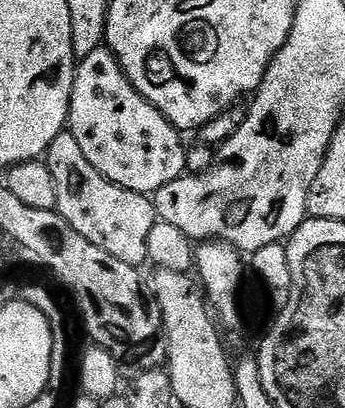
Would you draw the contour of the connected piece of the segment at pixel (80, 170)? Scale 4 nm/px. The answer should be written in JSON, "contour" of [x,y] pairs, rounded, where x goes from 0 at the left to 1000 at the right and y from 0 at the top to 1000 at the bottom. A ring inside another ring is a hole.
{"contour":[[[200,316],[183,319],[154,341],[130,392],[165,458],[162,520],[258,596],[278,598],[357,645],[412,652],[409,645],[429,637],[426,586],[458,544],[446,495],[417,473],[374,468],[304,439],[249,390]]]}

